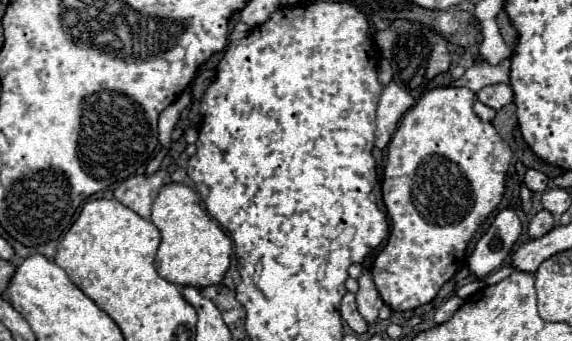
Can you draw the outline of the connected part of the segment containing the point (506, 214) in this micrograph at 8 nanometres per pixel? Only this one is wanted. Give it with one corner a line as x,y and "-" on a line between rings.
506,208
498,212
488,232
478,240
472,256
468,258
468,268
472,274
484,278
492,274
496,268
504,264
508,254
512,252
512,246
520,238
522,224
514,210

